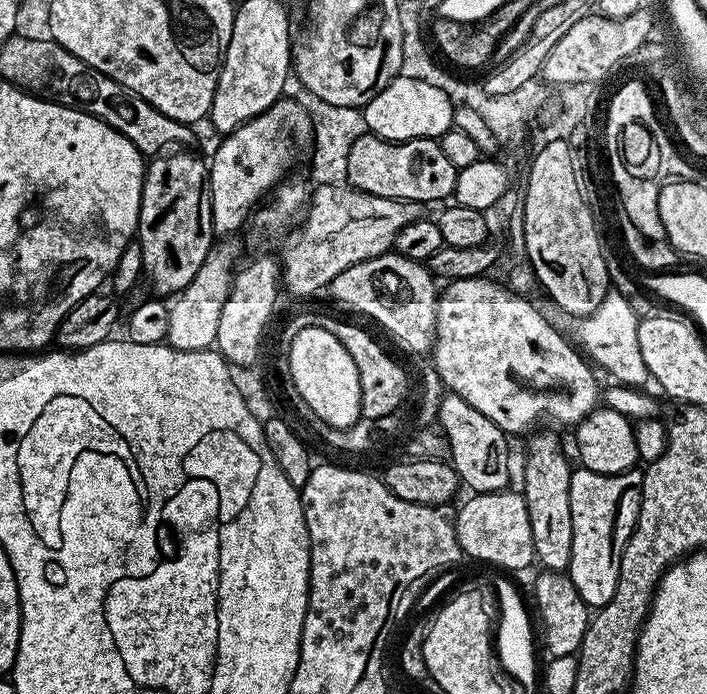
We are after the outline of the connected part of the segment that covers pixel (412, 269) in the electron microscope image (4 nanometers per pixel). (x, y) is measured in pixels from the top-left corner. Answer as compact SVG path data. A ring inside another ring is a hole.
M389 250L342 270L342 274L332 279L330 293L338 303L381 324L390 335L400 339L402 347L428 354L436 339L436 311L440 301L435 283L432 273L421 261Z

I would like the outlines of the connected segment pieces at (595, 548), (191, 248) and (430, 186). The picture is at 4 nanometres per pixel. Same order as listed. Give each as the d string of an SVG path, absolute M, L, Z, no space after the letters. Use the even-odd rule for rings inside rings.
M580 466L570 478L570 518L574 522L574 546L570 554L567 575L580 592L580 599L592 610L599 610L614 598L614 586L618 586L618 570L622 550L636 527L636 516L640 513L640 491L644 473L640 470L619 472L613 476L598 474L594 470Z
M172 150L147 161L144 196L140 199L140 217L136 230L144 263L143 275L146 280L148 276L152 283L152 288L156 291L153 293L161 297L168 298L179 294L186 286L190 286L190 282L194 282L194 274L198 274L202 262L206 262L208 251L214 247L212 191L208 189L208 170L209 165L205 161L203 164L198 157L191 156L188 150Z
M365 134L350 146L346 180L357 192L374 194L391 200L444 200L455 193L457 169L436 140L383 140L381 136Z

